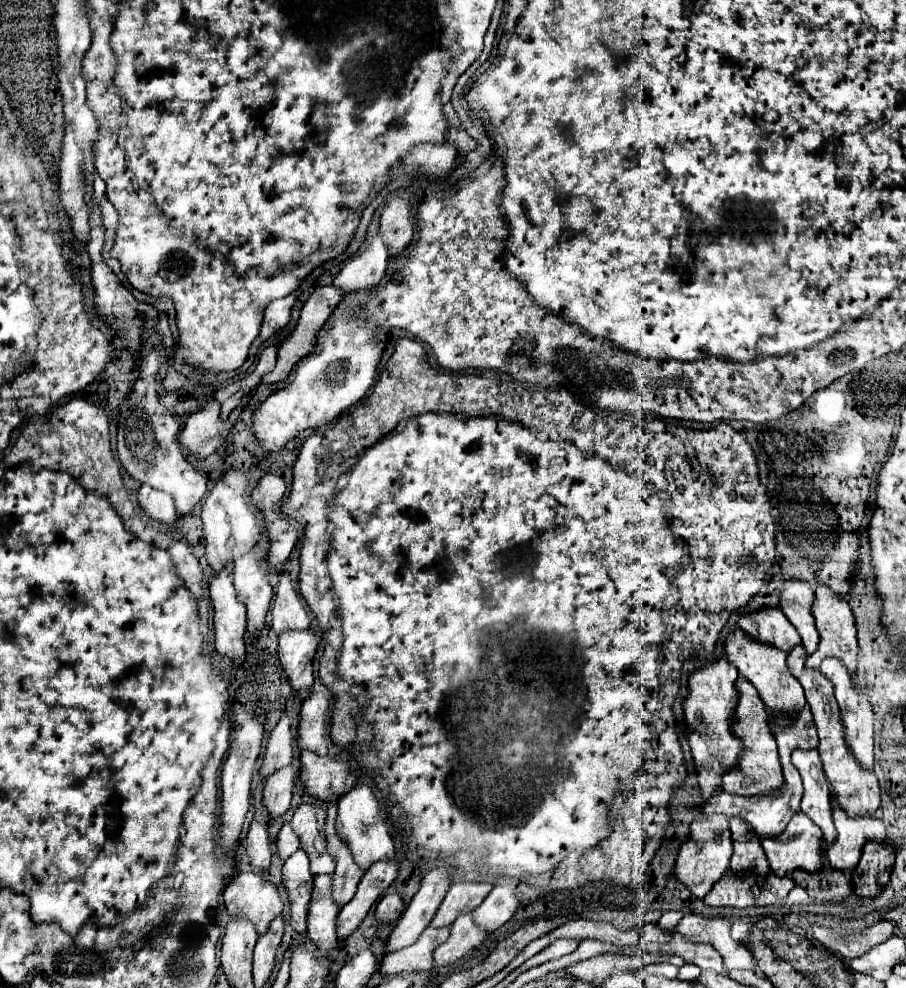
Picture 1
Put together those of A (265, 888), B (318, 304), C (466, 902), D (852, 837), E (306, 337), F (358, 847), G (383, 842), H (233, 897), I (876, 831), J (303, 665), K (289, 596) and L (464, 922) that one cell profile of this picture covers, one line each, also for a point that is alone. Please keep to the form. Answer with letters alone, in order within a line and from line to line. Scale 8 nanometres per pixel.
A H
B E
C
D I
F G
J
K
L

